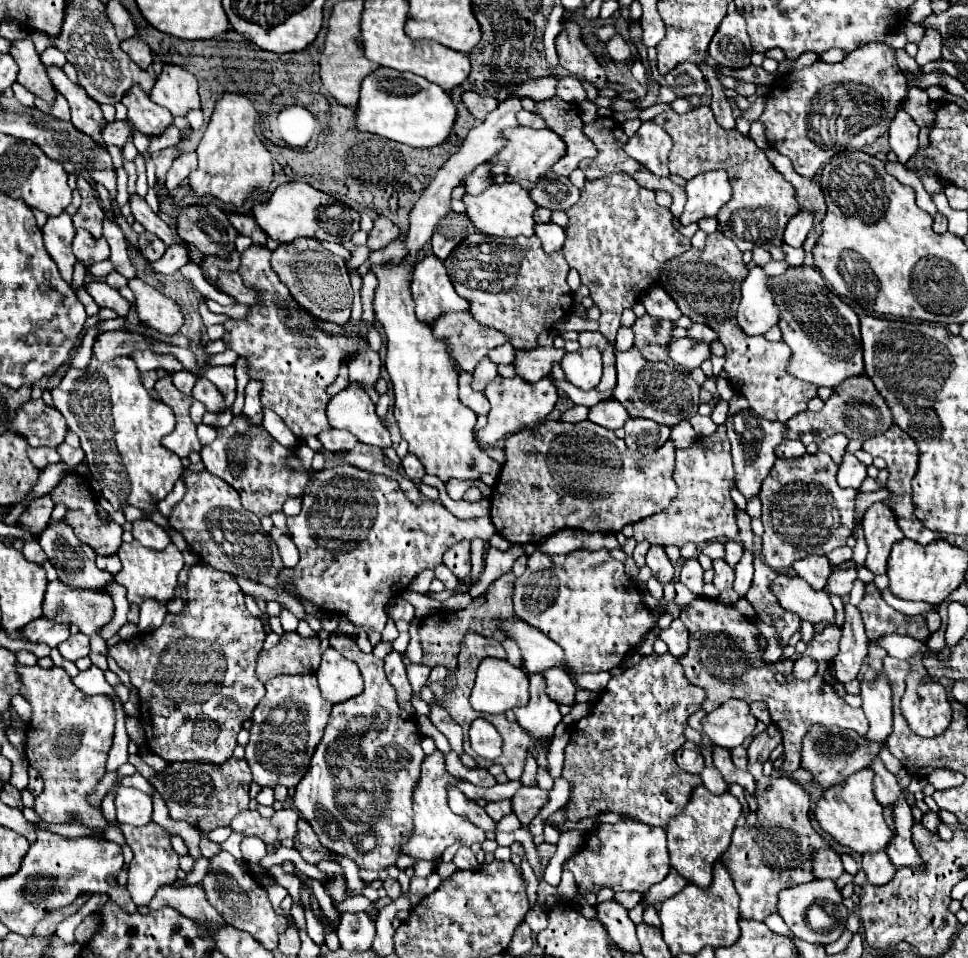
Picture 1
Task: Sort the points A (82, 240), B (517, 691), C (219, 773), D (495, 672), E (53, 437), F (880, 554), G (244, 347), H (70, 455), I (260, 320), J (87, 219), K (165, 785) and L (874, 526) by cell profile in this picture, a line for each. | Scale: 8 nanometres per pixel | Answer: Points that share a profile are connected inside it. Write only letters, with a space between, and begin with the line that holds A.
A
B D
C K
E
F L
G I
H
J

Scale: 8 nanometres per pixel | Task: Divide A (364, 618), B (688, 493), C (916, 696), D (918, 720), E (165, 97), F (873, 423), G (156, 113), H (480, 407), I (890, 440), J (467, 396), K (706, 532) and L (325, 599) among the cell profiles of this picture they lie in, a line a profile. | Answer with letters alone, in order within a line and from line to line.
A L
B K
C D
E
F
G
H J
I

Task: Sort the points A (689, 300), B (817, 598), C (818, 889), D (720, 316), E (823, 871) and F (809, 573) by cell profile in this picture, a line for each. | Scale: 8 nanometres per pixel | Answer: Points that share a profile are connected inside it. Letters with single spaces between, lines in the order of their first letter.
A D
B
C
E
F

